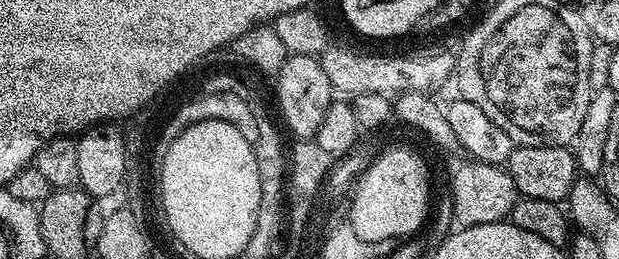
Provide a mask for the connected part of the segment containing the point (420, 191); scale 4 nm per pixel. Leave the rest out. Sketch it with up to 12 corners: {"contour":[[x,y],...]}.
{"contour":[[404,147],[355,180],[358,237],[403,240],[430,215],[427,165]]}

